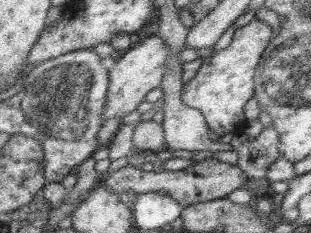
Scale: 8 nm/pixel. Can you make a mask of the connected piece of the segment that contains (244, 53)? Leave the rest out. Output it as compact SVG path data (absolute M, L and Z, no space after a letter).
M257 18L245 26L235 28L229 45L202 57L196 75L183 85L182 102L201 112L208 129L219 137L228 132L237 133L247 123L243 117L243 106L254 95L256 66L271 40L271 34L271 27Z

